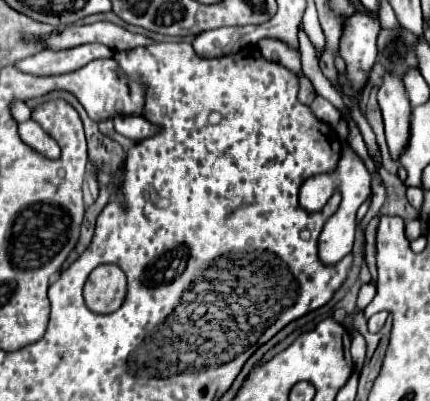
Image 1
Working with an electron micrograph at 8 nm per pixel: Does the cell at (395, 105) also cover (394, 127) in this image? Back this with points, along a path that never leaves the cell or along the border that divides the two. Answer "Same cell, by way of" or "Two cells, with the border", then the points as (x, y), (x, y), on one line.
Same cell, by way of (391, 117)

